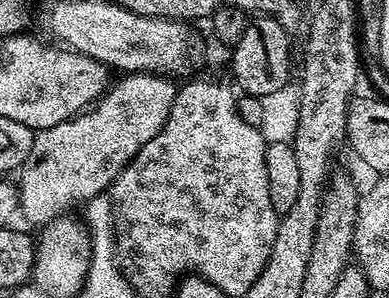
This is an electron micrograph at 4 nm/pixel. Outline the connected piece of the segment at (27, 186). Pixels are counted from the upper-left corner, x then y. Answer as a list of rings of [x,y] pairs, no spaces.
[[[134,72],[119,77],[120,81],[113,83],[108,91],[96,101],[95,105],[71,120],[62,122],[58,126],[39,129],[32,140],[32,149],[20,168],[20,211],[35,226],[43,226],[59,216],[71,213],[72,207],[83,205],[98,195],[107,193],[118,174],[162,130],[168,120],[170,110],[174,106],[174,98],[178,91],[175,79],[164,74],[154,72]]]

